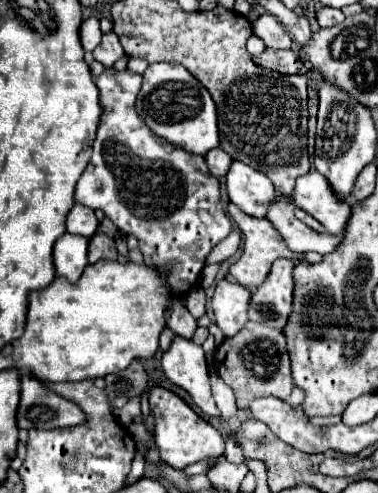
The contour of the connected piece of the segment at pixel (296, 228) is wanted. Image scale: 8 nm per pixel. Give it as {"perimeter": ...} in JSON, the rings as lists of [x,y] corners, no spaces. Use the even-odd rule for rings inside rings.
{"perimeter":[[[277,195],[273,207],[269,207],[267,211],[267,219],[277,227],[287,247],[297,253],[317,251],[321,255],[327,255],[335,251],[335,247],[343,241],[339,235],[317,233],[311,227],[307,227],[303,221],[299,221],[293,215],[293,203],[285,195]]]}

